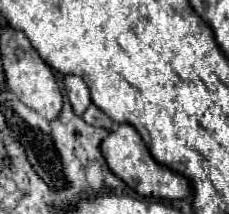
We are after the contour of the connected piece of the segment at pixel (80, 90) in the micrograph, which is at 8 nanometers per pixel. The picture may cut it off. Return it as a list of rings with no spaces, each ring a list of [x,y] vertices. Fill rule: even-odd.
[[[71,74],[63,78],[63,84],[65,84],[65,92],[67,92],[67,98],[69,98],[69,102],[71,102],[73,110],[75,110],[75,114],[81,116],[81,114],[87,110],[87,106],[91,104],[87,84],[83,82],[83,78],[71,76]]]

